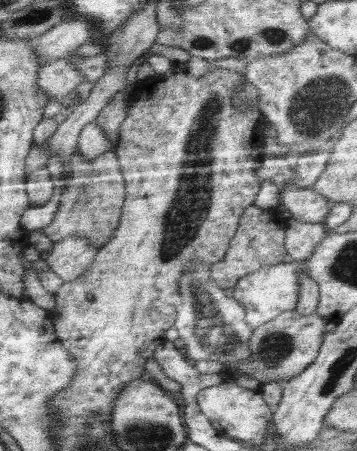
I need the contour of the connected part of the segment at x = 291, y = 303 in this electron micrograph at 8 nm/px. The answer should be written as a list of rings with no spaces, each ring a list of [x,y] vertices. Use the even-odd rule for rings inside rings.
[[[282,262],[242,277],[234,286],[232,297],[246,309],[246,321],[253,329],[268,324],[282,312],[296,308],[298,300],[298,273],[302,271],[302,262]]]

